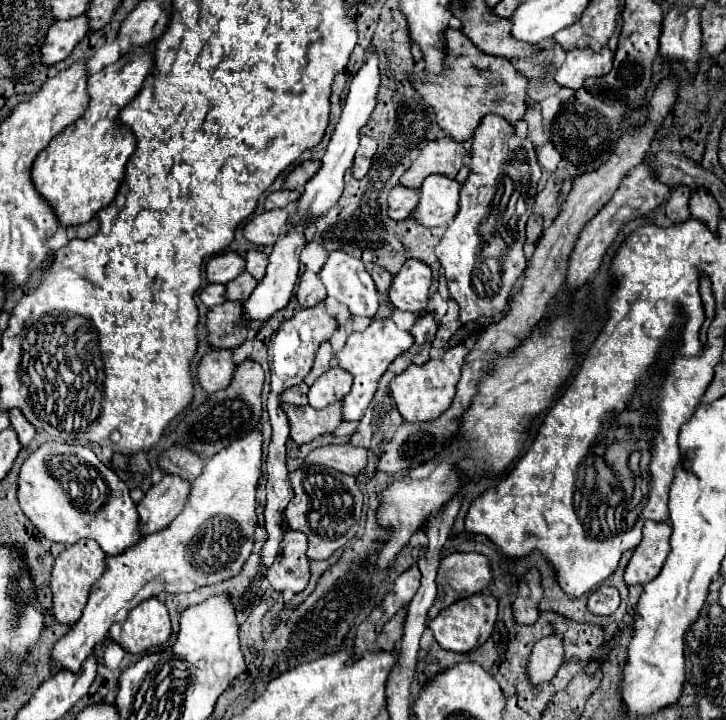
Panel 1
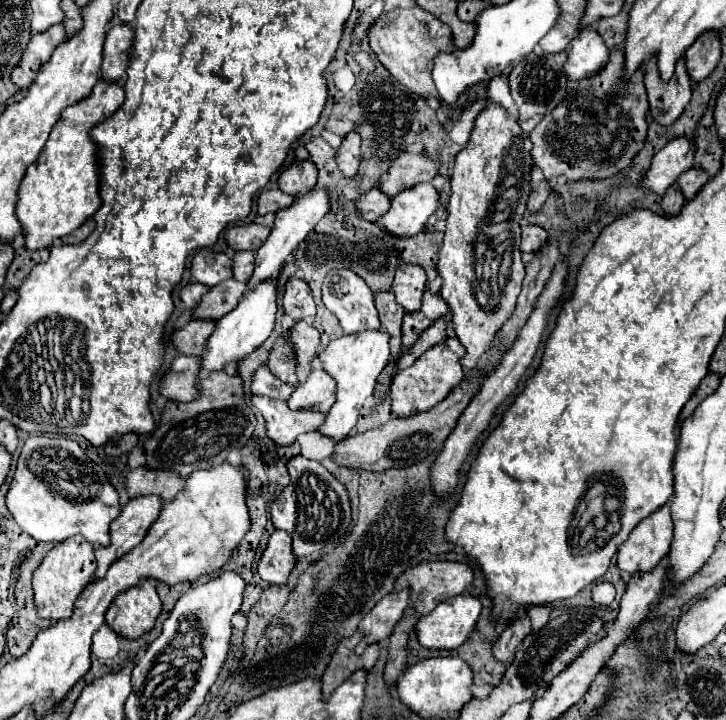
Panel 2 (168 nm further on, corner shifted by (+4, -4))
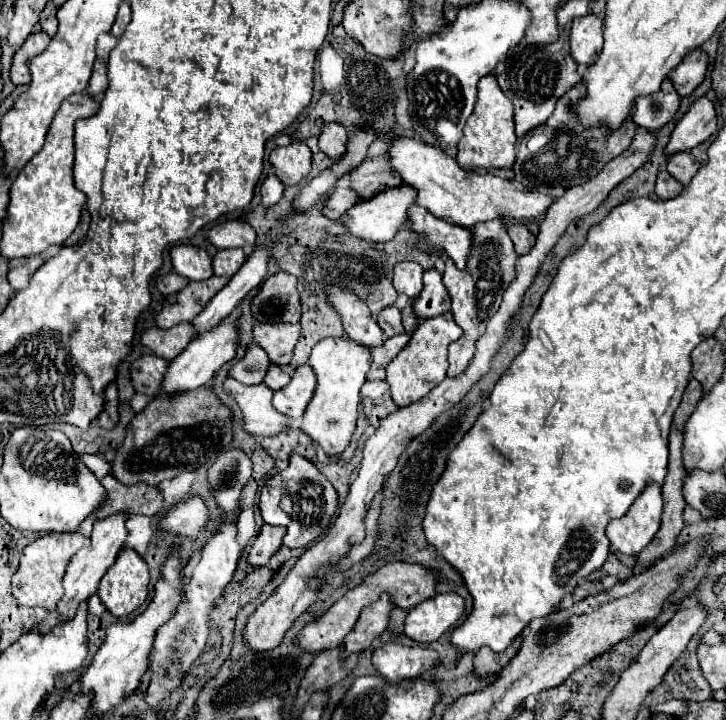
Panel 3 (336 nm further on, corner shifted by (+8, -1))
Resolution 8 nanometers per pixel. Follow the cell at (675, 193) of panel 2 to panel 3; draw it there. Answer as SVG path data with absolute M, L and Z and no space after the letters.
M660 171L658 173L658 179L656 179L656 195L660 199L670 199L670 197L676 197L680 195L684 185L680 185L672 175L668 175L668 171Z

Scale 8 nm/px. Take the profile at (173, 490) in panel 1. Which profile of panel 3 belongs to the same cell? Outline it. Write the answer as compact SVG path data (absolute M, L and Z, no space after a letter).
M110 515L108 519L94 523L94 531L92 531L92 537L90 537L92 539L90 547L88 549L80 549L70 559L70 563L68 563L68 569L66 569L66 575L64 575L64 581L62 581L62 585L64 585L64 597L58 601L56 609L48 611L48 617L34 627L36 633L48 633L50 629L54 629L64 619L72 619L74 617L72 613L78 609L78 605L82 601L86 601L90 595L96 593L96 587L98 587L100 579L108 571L108 567L116 561L116 555L120 553L120 549L126 543L126 535L128 535L126 525L124 525L126 519L128 519L126 515Z

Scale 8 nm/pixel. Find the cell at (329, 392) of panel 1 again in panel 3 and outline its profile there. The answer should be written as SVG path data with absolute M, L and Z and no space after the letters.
M310 365L298 367L290 383L274 393L272 399L274 409L290 417L292 421L300 421L304 415L304 407L308 405L308 399L312 399L314 385L316 385L316 377L312 375L312 367Z

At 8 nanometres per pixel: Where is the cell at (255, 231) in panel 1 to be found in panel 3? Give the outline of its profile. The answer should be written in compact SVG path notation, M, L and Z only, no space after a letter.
M222 221L208 229L206 239L216 249L232 249L232 247L252 247L256 243L254 229L244 221Z

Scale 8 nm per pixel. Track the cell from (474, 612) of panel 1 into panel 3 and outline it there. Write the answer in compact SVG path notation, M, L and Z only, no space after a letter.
M436 593L432 599L426 599L408 611L406 621L404 621L404 633L406 633L406 637L410 637L416 643L436 641L442 633L450 631L456 625L456 621L462 617L462 613L464 613L464 599L460 595Z

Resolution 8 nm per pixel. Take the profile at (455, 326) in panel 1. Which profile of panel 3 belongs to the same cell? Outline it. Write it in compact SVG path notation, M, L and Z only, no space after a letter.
M394 335L390 339L386 339L380 347L370 349L372 351L372 367L368 371L368 379L384 379L384 369L386 365L394 359L396 353L400 353L400 349L404 347L404 343L408 343L408 335Z

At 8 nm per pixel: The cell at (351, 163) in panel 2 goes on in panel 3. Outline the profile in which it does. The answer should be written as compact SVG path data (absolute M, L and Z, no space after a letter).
M328 123L324 125L320 137L318 137L318 147L330 157L338 159L340 153L344 153L344 143L348 141L348 133L342 125L338 123Z

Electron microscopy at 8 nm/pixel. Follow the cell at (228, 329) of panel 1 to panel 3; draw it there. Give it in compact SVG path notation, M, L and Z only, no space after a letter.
M178 323L172 329L160 329L160 327L146 329L140 337L140 343L154 355L172 361L192 339L194 339L192 325Z

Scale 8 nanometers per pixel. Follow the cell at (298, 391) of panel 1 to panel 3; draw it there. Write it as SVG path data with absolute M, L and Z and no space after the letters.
M250 343L246 347L244 357L230 367L228 375L244 385L258 385L262 383L268 367L270 363L268 363L268 355L264 355L264 349L258 343Z

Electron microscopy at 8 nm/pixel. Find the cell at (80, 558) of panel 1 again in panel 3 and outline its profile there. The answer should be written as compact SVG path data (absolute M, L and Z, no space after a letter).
M80 531L72 533L48 533L24 547L22 557L20 557L20 567L12 577L12 595L20 605L26 607L42 607L42 609L52 609L56 607L60 595L64 595L62 587L62 577L66 571L66 565L70 563L72 555L88 545L88 537L84 537Z

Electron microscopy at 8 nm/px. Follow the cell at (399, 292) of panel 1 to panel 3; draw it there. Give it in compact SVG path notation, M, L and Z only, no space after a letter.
M398 263L394 267L394 287L398 293L404 293L408 297L418 297L422 291L422 275L424 269L418 263Z

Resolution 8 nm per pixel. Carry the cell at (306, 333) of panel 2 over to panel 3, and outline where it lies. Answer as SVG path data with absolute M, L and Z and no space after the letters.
M254 323L254 341L268 353L270 363L274 365L288 365L292 359L292 347L296 345L296 339L300 337L300 325L290 323Z

